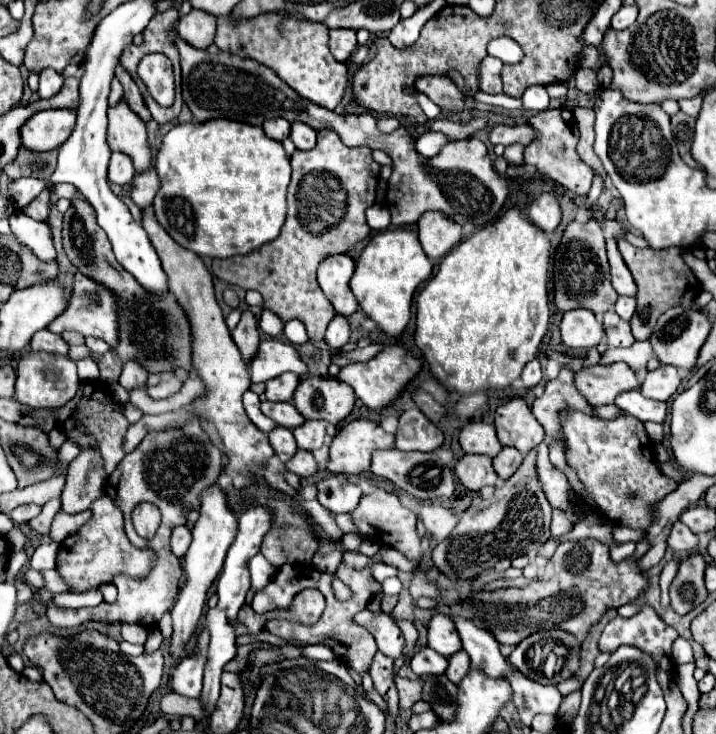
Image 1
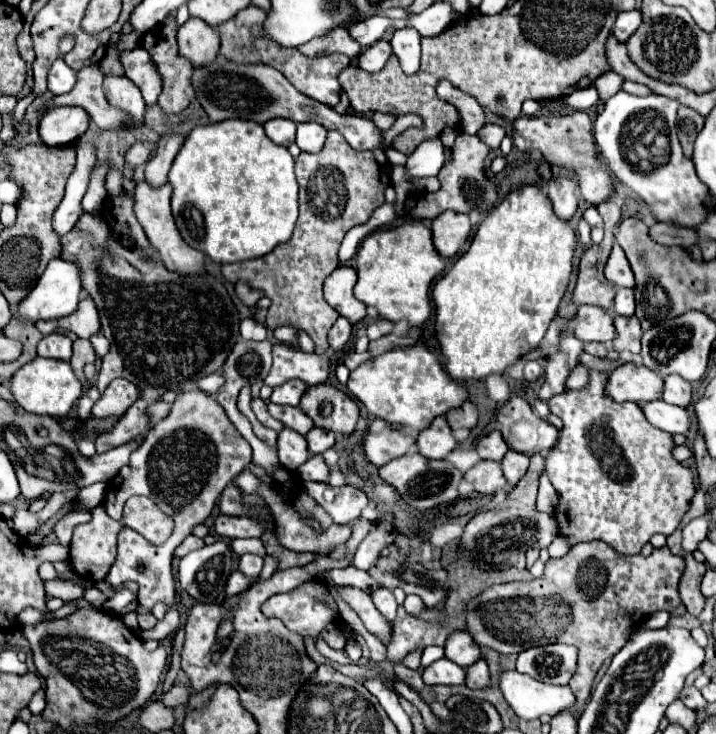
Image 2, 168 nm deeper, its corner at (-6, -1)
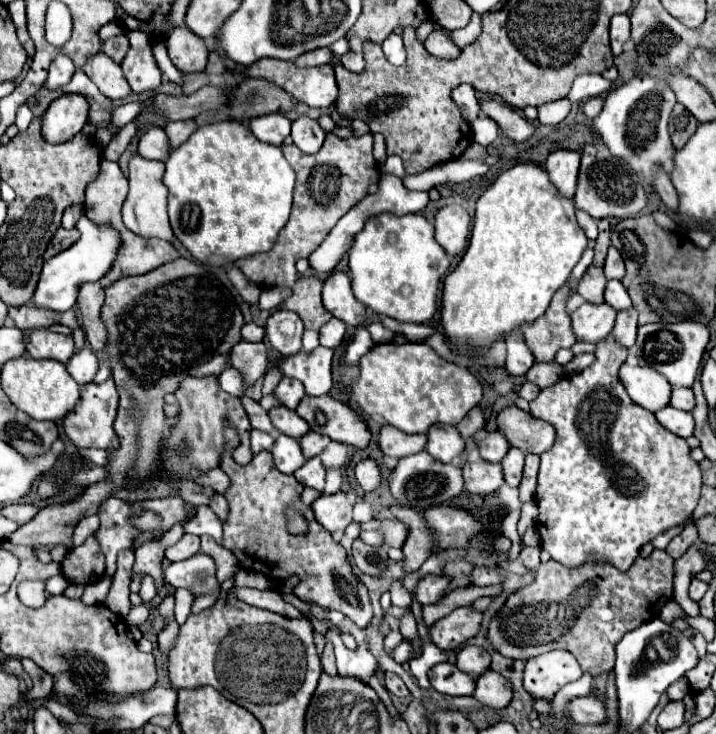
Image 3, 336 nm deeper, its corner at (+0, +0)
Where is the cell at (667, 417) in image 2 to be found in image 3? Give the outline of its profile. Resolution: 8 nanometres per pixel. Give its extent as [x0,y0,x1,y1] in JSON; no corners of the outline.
[655,405,695,439]

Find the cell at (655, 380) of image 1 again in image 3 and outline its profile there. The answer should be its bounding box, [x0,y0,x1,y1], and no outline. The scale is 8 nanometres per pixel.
[671,387,695,411]

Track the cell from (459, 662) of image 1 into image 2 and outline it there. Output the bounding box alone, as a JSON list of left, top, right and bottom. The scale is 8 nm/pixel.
[467,658,491,690]

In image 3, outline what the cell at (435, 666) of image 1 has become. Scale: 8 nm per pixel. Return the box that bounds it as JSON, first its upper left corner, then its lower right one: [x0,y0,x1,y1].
[429,661,475,695]

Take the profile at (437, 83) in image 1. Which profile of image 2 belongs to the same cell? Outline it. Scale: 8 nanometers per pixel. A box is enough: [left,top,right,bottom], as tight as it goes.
[437,80,485,134]

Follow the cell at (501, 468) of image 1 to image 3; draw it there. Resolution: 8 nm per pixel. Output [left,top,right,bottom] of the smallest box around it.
[501,447,525,487]

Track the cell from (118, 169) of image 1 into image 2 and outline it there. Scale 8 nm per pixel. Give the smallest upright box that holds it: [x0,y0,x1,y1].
[125,142,155,168]

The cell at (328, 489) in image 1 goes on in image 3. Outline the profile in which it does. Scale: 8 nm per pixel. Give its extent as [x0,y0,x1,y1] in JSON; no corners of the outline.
[311,491,353,531]

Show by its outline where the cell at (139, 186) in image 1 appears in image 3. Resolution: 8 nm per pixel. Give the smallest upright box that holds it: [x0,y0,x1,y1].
[165,119,197,151]

